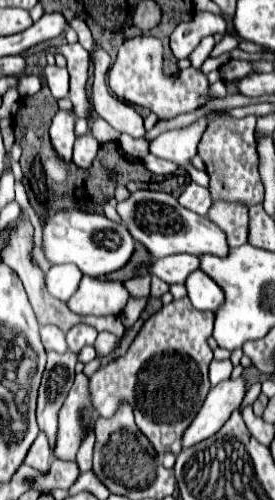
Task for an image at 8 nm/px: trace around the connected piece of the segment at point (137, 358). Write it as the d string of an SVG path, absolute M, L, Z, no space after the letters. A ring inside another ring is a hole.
M188 298L172 300L154 312L136 334L128 352L90 376L88 392L98 416L112 416L120 400L128 400L134 406L138 428L148 436L152 446L160 454L178 454L182 450L180 436L194 420L198 404L204 402L210 390L208 364L214 356L206 340L212 334L212 324L214 312L192 308Z

